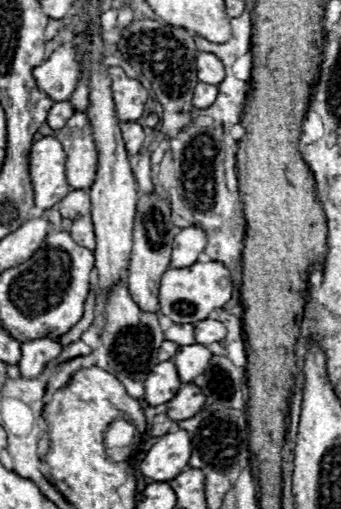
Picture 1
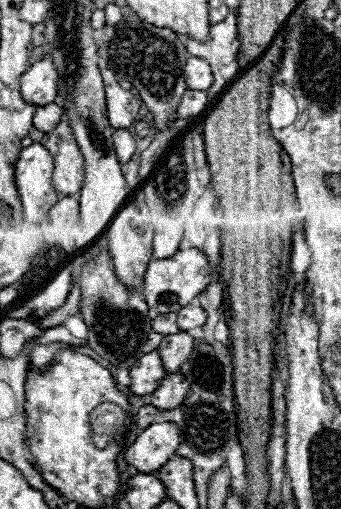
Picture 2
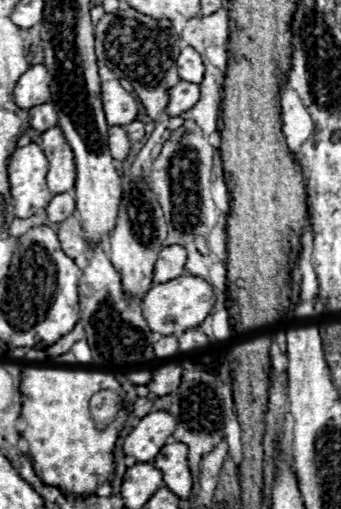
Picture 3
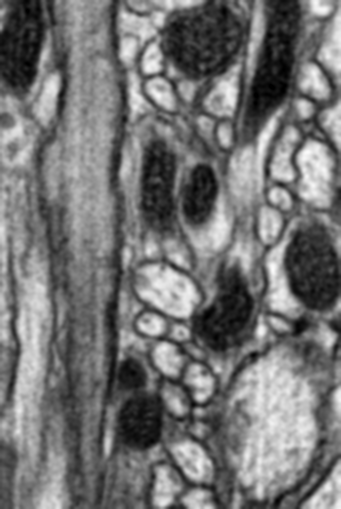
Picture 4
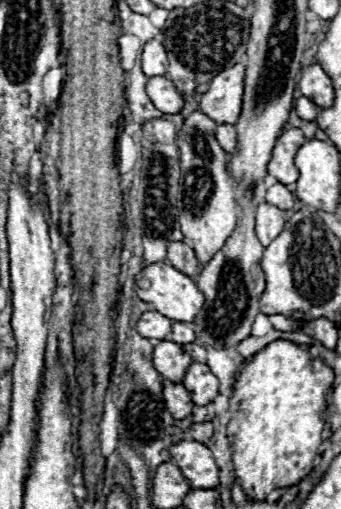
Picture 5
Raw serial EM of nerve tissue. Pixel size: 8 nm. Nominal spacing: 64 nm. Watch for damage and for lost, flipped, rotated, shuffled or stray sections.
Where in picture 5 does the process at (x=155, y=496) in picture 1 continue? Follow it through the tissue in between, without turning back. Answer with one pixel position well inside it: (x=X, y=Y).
(x=204, y=504)

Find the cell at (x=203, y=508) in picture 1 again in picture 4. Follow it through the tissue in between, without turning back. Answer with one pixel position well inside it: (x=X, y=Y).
(x=167, y=484)

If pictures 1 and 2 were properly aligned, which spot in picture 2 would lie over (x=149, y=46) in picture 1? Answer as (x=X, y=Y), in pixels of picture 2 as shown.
(x=136, y=51)

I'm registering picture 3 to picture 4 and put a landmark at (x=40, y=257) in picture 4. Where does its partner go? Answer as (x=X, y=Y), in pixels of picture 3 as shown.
(x=303, y=279)

